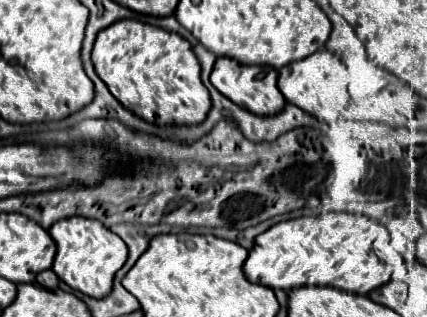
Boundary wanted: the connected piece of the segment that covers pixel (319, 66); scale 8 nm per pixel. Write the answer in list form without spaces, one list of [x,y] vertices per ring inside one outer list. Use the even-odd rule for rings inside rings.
[[[318,50],[304,58],[302,62],[294,62],[290,66],[284,66],[278,74],[278,90],[286,98],[286,102],[298,106],[306,114],[314,116],[316,120],[322,120],[326,124],[332,124],[340,120],[342,108],[348,106],[348,76],[346,76],[346,66],[344,62],[328,52],[328,50]]]

